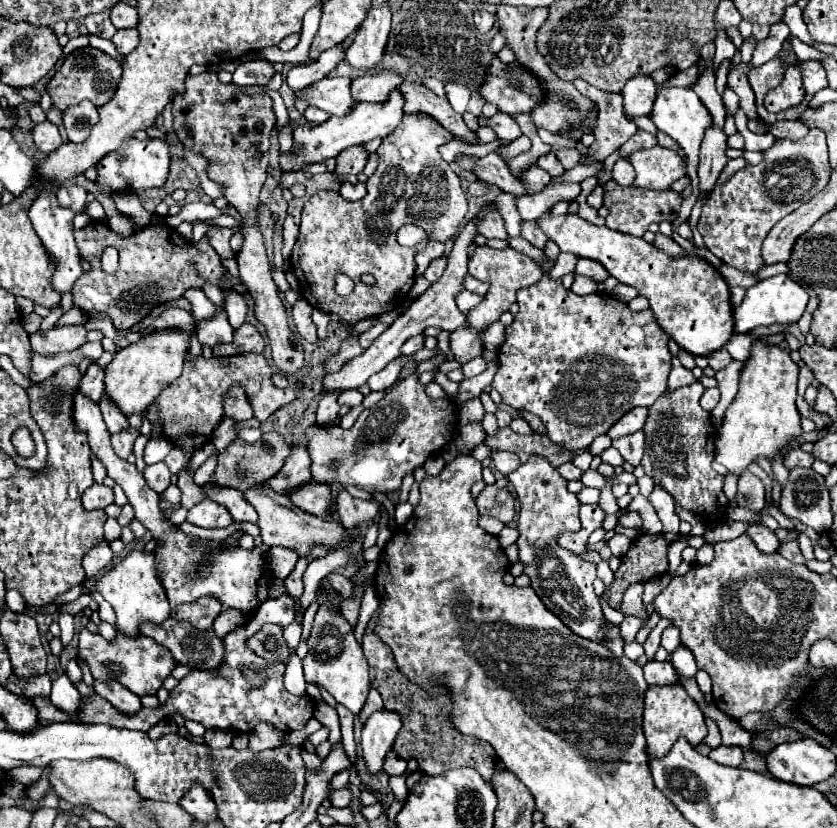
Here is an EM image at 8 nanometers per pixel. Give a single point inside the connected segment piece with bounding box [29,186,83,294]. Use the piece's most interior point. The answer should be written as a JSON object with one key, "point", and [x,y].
{"point":[52,222]}

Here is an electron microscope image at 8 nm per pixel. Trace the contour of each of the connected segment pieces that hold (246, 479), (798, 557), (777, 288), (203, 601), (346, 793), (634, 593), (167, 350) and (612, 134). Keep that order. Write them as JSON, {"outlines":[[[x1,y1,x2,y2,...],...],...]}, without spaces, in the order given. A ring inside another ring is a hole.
{"outlines":[[[267,432,257,440,255,444,247,444,243,440,233,440,233,444,227,448,227,452,219,454,219,466,215,470,215,482,221,486,231,486,237,490,247,490,257,484,265,484,269,478,273,478,285,464,285,460,291,456,291,446,285,442,285,438,277,432]],[[789,540,787,544,783,544,783,548,779,548,779,552,781,552,787,560,791,560,791,562,795,562,795,564,803,564,803,562,805,562,805,558,803,558,803,554,801,554,801,550,799,550,799,544,797,544,795,540]],[[779,274,767,280,759,280,755,286,747,288,743,304,735,308,735,330,737,332,751,332,759,326,773,326,773,324,795,324,807,306,807,292,793,282,787,274]],[[201,596,191,604,181,604,179,608,171,610,171,618,179,622,189,622,199,630,211,628,215,616,221,612,221,604,215,596]],[[343,788,343,790,337,790,337,792,331,794,331,804,335,808,343,808,343,806,349,806,351,804,351,798,353,798,351,790,349,788]],[[631,584,625,592,623,592,623,600,619,604,619,612,625,616,645,616,647,620,647,612,643,610,641,604,641,596,643,596,643,584]],[[151,332,137,344,129,344,115,352,113,362,105,368,105,394,125,414,145,414,147,406,161,394,163,388,181,376,181,366,189,350,185,332]],[[579,78,573,84,583,96,599,104,599,116,593,128,595,142,589,146,589,156,593,156,593,160,597,162,603,162,609,154,619,150,633,134,637,134,639,126,623,116,619,94,603,92]]]}

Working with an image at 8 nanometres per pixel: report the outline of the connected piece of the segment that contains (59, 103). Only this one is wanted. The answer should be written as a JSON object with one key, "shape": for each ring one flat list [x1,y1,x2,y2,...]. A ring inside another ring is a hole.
{"shape":[[87,46,87,48,79,48,75,52,71,52,65,58,61,68,49,80,47,92,49,92,55,108,61,112,65,112,69,106,75,106,83,100,89,100,99,108,113,98,113,94,121,82,121,74,123,74,123,68,117,60,113,60,111,56,107,56,105,52,101,52,97,48]]}

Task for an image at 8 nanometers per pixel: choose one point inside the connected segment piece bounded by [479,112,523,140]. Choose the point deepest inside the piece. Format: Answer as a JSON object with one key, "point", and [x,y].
{"point":[505,126]}

